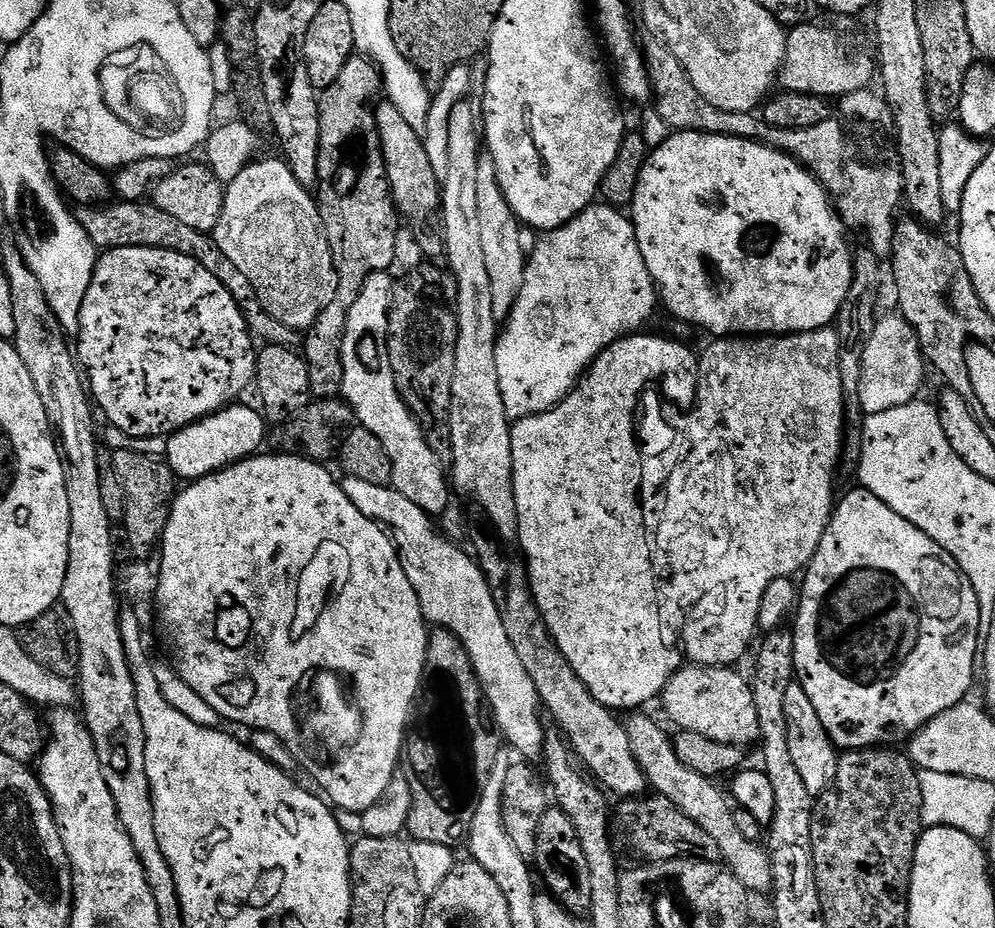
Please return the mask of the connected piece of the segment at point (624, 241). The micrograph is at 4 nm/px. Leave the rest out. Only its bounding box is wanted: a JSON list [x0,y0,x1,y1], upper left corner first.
[496,202,658,422]

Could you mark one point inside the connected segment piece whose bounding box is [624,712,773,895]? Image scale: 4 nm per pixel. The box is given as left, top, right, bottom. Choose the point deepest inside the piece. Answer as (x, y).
(697, 796)

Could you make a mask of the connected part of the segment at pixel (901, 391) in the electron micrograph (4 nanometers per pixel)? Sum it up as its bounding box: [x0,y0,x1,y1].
[857,314,926,416]

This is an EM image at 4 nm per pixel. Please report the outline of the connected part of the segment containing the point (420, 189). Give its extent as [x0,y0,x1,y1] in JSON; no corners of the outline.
[376,102,442,224]

